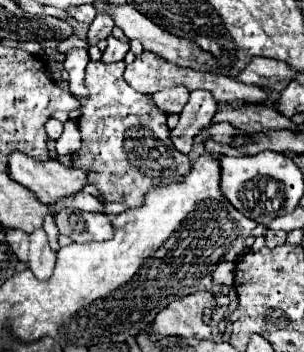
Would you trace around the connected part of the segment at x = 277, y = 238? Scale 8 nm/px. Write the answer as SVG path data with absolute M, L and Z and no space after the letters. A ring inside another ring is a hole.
M267 230L265 232L265 246L267 248L275 248L279 244L285 244L285 232L275 232L275 230Z

